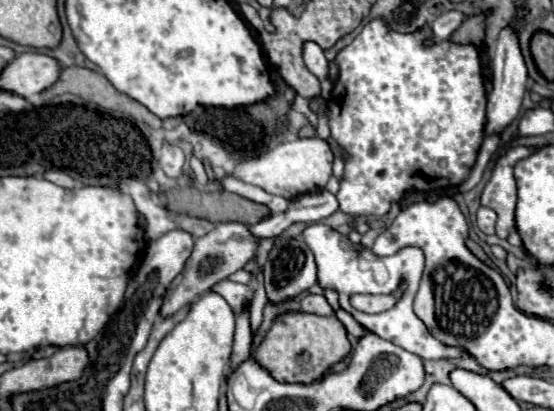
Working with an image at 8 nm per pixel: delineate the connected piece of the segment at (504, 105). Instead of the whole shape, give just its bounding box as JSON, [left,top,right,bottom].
[484,23,528,137]

